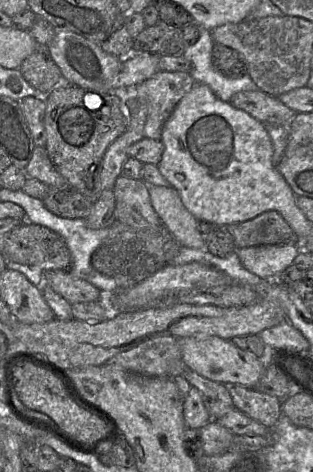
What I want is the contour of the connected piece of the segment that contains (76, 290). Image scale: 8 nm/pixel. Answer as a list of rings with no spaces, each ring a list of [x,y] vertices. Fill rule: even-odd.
[[[69,270],[44,272],[44,284],[70,304],[95,302],[101,299],[99,289],[86,280],[72,276]]]

